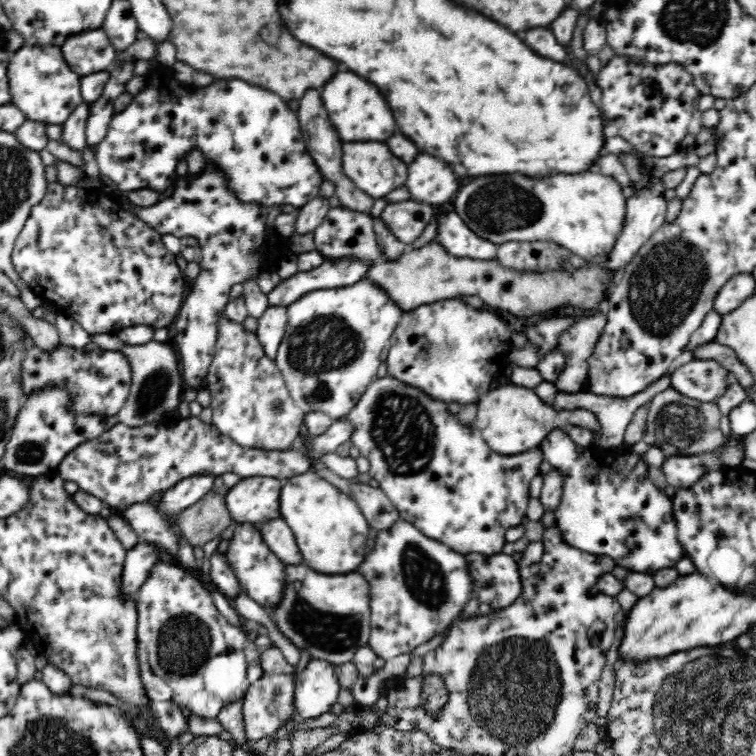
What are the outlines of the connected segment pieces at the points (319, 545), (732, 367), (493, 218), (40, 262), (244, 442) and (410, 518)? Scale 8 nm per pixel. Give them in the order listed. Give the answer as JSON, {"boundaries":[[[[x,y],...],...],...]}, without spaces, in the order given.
{"boundaries":[[[[311,462],[312,470],[284,481],[280,493],[280,514],[294,530],[306,567],[326,574],[346,574],[356,570],[366,550],[358,550],[366,544],[368,528],[365,516],[352,497],[347,478],[334,474],[331,469]]],[[[709,342],[693,352],[693,358],[701,358],[702,360],[715,360],[720,363],[727,372],[732,372],[738,383],[751,392],[754,384],[754,377],[751,369],[748,368],[743,360],[738,358],[734,349],[724,344]]],[[[592,170],[542,180],[530,180],[520,174],[480,176],[460,188],[450,208],[472,232],[496,245],[512,240],[519,243],[546,241],[591,261],[610,254],[614,248],[626,221],[626,202],[618,181]]],[[[54,182],[48,184],[46,198],[38,206],[34,206],[30,218],[26,220],[24,228],[16,239],[12,254],[10,254],[12,265],[14,265],[16,273],[20,275],[20,279],[28,285],[34,294],[39,295],[44,302],[51,304],[56,309],[56,314],[63,314],[66,318],[76,320],[89,334],[107,333],[112,336],[117,336],[123,328],[128,328],[134,324],[152,324],[157,329],[162,328],[162,326],[168,327],[174,322],[178,316],[178,310],[182,306],[184,287],[187,284],[186,277],[174,258],[175,255],[164,247],[162,235],[148,223],[139,220],[137,216],[124,211],[112,195],[103,193],[101,190],[86,190],[76,187],[74,184],[62,185]]],[[[222,314],[218,325],[216,352],[207,372],[204,388],[210,393],[212,423],[224,436],[230,437],[236,444],[263,451],[287,451],[292,449],[298,437],[298,429],[303,424],[306,413],[299,409],[290,396],[284,379],[278,371],[275,361],[268,359],[254,331],[244,329],[242,323],[226,319]]],[[[390,376],[380,378],[380,380],[376,380],[374,384],[370,384],[370,388],[368,388],[368,390],[364,392],[364,396],[362,396],[362,402],[358,402],[358,404],[354,406],[354,410],[350,410],[344,420],[350,421],[352,425],[356,426],[356,430],[353,432],[350,442],[358,447],[361,456],[369,460],[368,474],[370,478],[374,478],[374,480],[378,482],[382,492],[394,503],[394,506],[399,510],[401,520],[410,522],[410,524],[413,524],[428,538],[440,541],[448,548],[454,550],[454,552],[463,555],[474,552],[483,555],[493,555],[500,553],[502,546],[506,544],[506,530],[510,530],[513,526],[521,524],[522,518],[525,516],[526,506],[528,506],[528,500],[530,500],[530,482],[539,474],[539,468],[543,461],[543,452],[540,446],[530,448],[530,450],[526,452],[521,452],[512,456],[498,454],[488,446],[488,443],[482,438],[482,433],[476,427],[466,428],[466,426],[462,426],[452,414],[448,414],[444,402],[432,400],[432,398],[426,396],[424,392],[420,392],[420,390],[416,390],[416,388],[410,388],[410,386],[402,384],[402,382],[398,382],[396,378],[390,378]]]]}

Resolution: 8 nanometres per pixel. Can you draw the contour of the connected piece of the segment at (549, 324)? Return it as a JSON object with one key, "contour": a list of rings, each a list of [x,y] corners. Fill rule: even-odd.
{"contour":[[[567,315],[544,318],[536,326],[528,326],[525,335],[528,342],[532,343],[540,356],[547,355],[551,350],[559,348],[559,340],[562,333],[565,333],[582,316]]]}

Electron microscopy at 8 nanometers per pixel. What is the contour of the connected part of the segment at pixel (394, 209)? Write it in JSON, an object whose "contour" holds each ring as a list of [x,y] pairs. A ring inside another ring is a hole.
{"contour":[[[408,200],[388,203],[379,218],[390,229],[390,233],[409,248],[428,223],[435,219],[435,214],[432,205]]]}

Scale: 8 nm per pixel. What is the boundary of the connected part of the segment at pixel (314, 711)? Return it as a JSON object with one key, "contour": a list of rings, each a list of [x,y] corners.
{"contour":[[[310,659],[306,667],[296,674],[295,680],[295,705],[300,719],[318,718],[324,712],[330,710],[330,706],[337,702],[338,693],[341,690],[337,672],[337,666],[326,660]]]}

